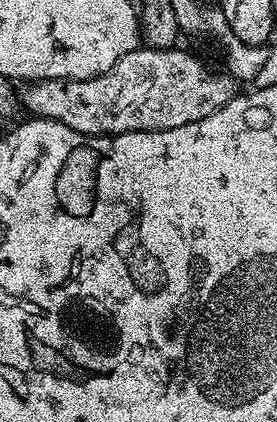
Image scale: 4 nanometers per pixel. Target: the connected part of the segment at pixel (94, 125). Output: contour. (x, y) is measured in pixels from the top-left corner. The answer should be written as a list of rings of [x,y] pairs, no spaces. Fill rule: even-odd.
[[[144,45],[138,46],[136,51],[127,53],[123,57],[119,57],[119,61],[115,61],[115,65],[111,65],[111,69],[107,69],[107,73],[101,73],[90,79],[39,79],[29,81],[24,84],[25,88],[20,88],[19,103],[22,108],[27,107],[32,116],[42,119],[54,119],[63,125],[67,125],[73,131],[78,131],[80,135],[122,135],[128,131],[170,131],[171,129],[179,129],[179,125],[191,125],[203,121],[203,117],[211,117],[211,113],[215,113],[219,109],[223,109],[230,103],[235,94],[234,80],[228,74],[221,73],[216,75],[213,71],[208,71],[199,60],[193,55],[188,55],[185,51],[177,51],[178,49],[152,49]]]

